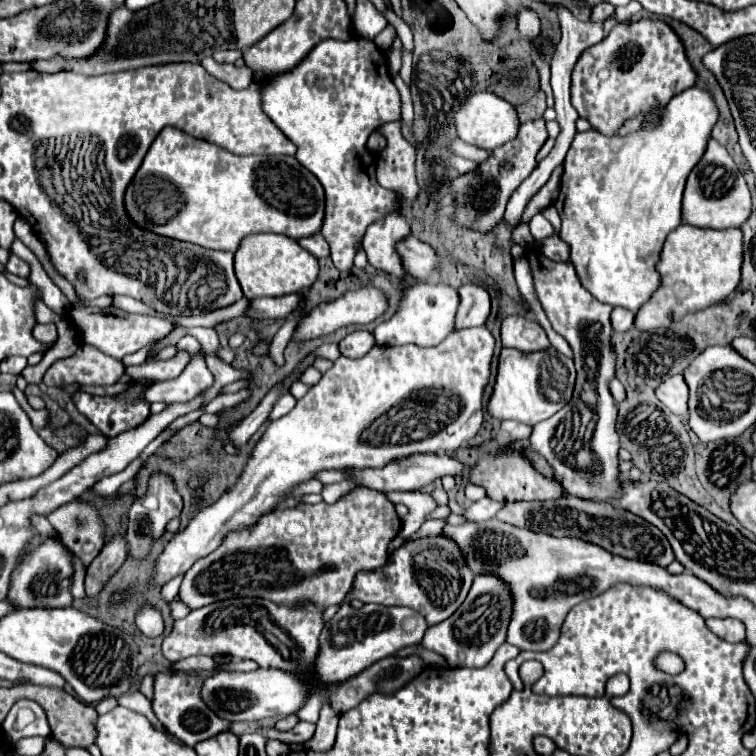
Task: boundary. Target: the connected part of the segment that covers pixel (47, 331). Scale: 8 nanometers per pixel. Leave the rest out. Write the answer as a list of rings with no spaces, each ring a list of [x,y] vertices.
[[[50,322],[50,324],[36,324],[34,328],[34,334],[36,334],[36,340],[40,342],[56,342],[56,326]]]

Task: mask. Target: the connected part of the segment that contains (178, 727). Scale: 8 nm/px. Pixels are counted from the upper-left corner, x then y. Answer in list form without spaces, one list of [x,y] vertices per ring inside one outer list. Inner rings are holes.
[[[158,672],[154,676],[154,698],[152,698],[152,710],[156,718],[162,722],[166,732],[176,736],[186,746],[194,746],[202,740],[208,740],[224,730],[230,730],[230,722],[224,718],[218,718],[202,700],[200,688],[202,688],[204,676],[202,674],[186,674],[186,672]]]

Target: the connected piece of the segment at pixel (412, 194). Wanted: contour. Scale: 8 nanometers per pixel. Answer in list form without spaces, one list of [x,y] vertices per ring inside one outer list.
[[[388,122],[380,128],[380,132],[386,136],[388,146],[380,152],[376,180],[382,188],[400,190],[408,202],[414,202],[418,196],[418,184],[414,176],[416,150],[402,138],[400,122]]]

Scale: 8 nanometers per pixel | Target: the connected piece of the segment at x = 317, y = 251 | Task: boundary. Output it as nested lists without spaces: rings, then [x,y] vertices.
[[[316,232],[316,236],[308,236],[304,240],[298,240],[298,244],[308,250],[310,254],[314,254],[316,258],[324,258],[324,256],[330,256],[330,246],[328,242]]]

